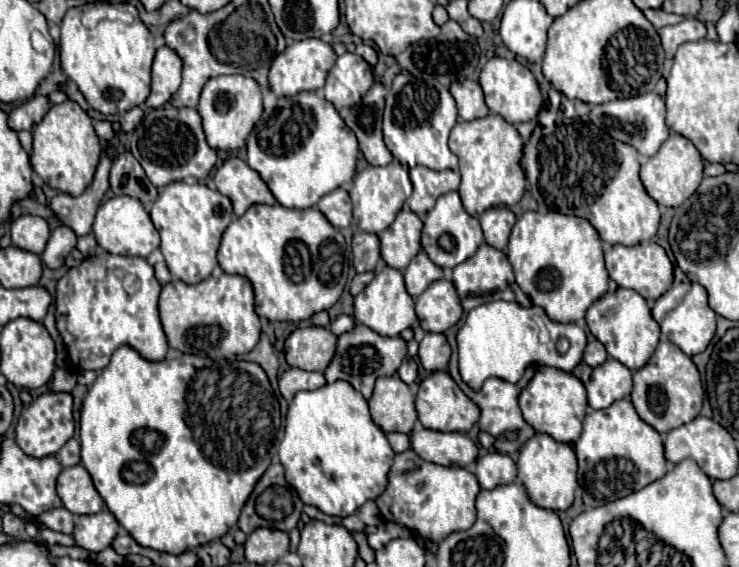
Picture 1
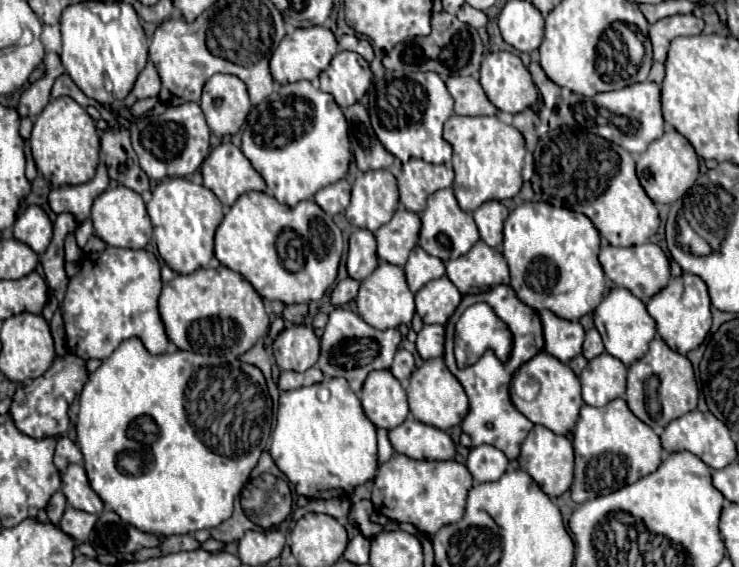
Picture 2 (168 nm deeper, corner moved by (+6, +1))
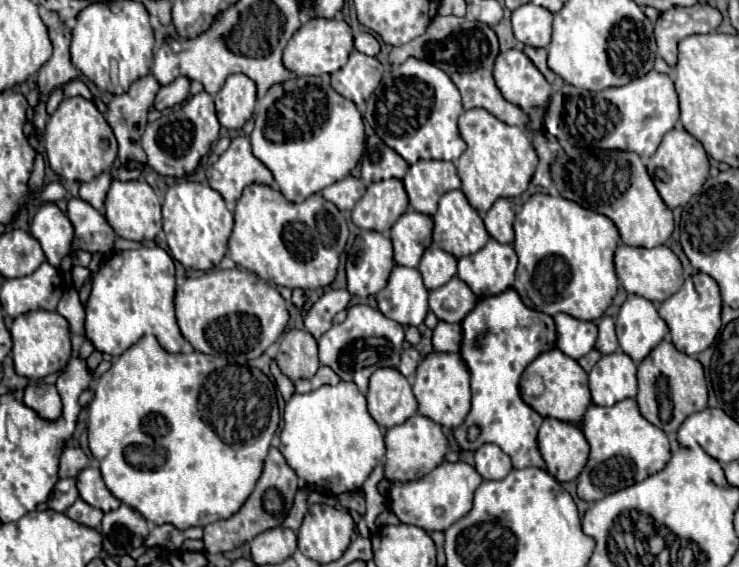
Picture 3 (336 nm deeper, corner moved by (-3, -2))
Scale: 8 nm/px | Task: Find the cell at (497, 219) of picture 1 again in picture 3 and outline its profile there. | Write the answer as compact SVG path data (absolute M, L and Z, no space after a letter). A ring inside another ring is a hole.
M497 199L483 217L489 235L499 243L513 243L513 219L515 203L511 199Z

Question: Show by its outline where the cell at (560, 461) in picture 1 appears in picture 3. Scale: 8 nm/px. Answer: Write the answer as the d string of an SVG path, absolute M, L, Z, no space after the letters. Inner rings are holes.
M545 417L539 429L539 449L547 471L557 481L573 481L589 457L589 443L575 423Z

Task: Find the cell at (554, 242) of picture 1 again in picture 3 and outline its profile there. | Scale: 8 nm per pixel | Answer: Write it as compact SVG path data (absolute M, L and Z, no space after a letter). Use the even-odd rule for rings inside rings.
M535 193L515 215L513 229L515 229L513 247L519 257L517 281L523 287L533 309L547 313L547 315L567 313L581 321L595 321L605 313L605 309L611 305L617 293L613 253L619 243L619 231L609 217L595 213L591 209L585 209L579 203L569 201L565 197L551 197L545 193Z

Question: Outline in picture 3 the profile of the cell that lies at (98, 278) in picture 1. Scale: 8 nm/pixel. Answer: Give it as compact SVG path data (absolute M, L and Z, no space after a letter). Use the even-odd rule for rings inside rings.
M141 247L135 251L115 251L111 259L95 273L93 289L87 301L87 317L85 317L85 335L93 341L95 349L109 355L125 353L133 343L137 343L143 335L155 335L157 341L169 353L179 353L185 337L175 321L173 311L173 297L175 297L175 263L171 255L161 247Z

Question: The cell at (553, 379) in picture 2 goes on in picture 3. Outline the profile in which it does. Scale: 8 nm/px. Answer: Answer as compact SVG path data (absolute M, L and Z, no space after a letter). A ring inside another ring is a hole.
M551 349L547 353L541 353L529 367L527 373L535 373L543 379L543 393L539 397L529 399L529 405L543 417L555 417L559 421L567 423L579 423L591 405L591 393L587 385L587 373L581 369L581 365L561 353L559 349Z

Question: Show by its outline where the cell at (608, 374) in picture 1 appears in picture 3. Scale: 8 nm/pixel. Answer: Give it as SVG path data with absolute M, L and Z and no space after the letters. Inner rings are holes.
M623 351L603 355L589 373L589 389L595 405L615 405L637 395L637 365Z

